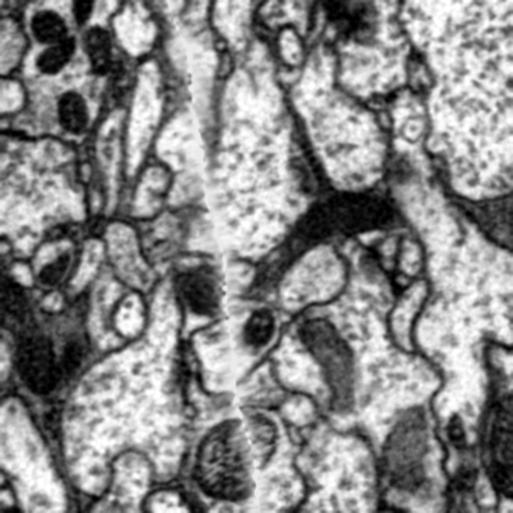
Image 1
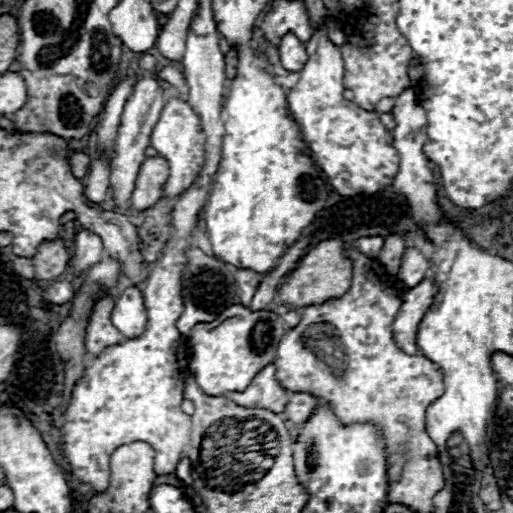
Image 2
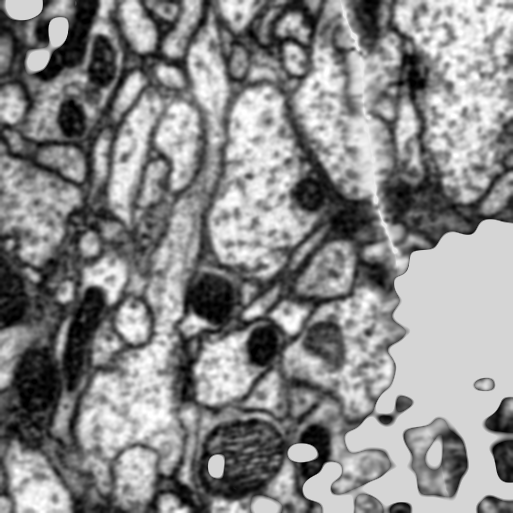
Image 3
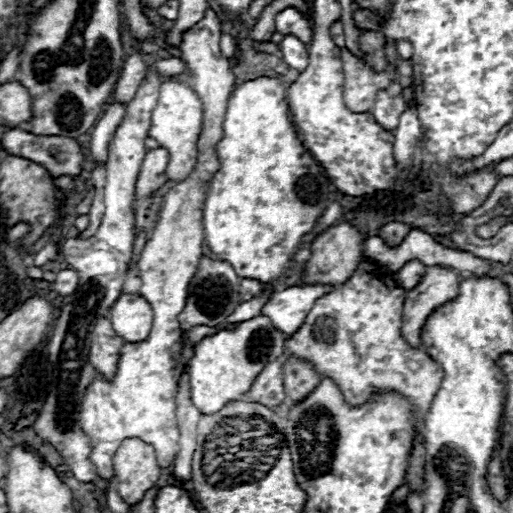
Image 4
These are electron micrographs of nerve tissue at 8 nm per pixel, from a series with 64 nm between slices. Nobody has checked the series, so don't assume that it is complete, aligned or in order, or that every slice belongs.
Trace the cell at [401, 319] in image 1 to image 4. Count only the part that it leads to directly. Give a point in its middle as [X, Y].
[442, 284]

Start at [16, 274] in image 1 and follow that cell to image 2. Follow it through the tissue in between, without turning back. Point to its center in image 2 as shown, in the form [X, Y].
[25, 268]

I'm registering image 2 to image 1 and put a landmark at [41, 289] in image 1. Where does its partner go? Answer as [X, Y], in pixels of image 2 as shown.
[40, 283]

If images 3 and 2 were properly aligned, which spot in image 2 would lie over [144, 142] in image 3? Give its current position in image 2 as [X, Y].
[142, 136]

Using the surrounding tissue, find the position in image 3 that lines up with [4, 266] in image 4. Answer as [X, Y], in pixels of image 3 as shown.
[6, 272]

